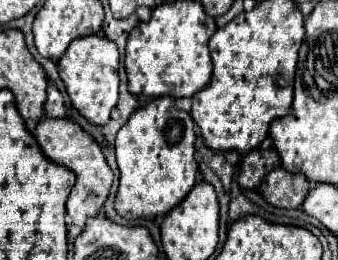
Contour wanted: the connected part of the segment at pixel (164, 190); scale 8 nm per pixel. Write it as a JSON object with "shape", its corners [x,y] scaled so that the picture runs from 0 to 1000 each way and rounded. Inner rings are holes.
{"shape":[[[503,365],[462,373],[432,412],[402,419],[343,527],[355,650],[343,812],[373,842],[450,842],[527,796],[586,681],[574,542],[580,504],[562,435],[527,419]]]}

